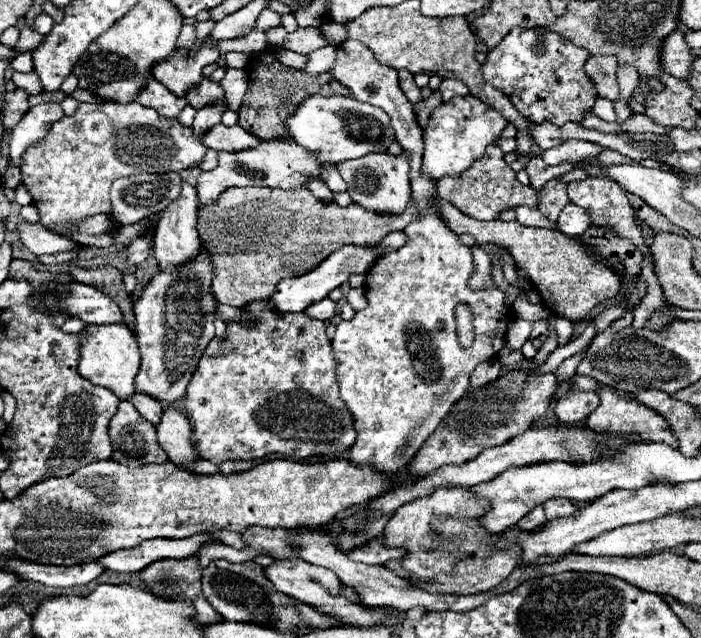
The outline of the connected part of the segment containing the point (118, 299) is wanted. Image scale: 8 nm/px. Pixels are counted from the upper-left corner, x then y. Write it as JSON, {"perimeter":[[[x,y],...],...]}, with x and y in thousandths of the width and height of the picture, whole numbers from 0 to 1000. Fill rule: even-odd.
{"perimeter":[[[103,415],[100,428],[103,428],[106,440],[131,447],[131,450],[148,456],[151,462],[157,462],[163,469],[163,475],[177,487],[180,509],[191,519],[194,506],[191,506],[188,469],[185,469],[185,462],[177,453],[177,444],[174,444],[177,431],[163,415],[146,415],[146,418],[137,418],[137,422],[117,422],[117,418]]]}

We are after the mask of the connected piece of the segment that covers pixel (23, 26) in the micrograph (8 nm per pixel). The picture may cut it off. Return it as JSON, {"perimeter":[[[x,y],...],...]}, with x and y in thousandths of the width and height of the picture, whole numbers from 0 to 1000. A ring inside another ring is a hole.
{"perimeter":[[[31,24],[26,27],[23,33],[23,42],[29,45],[29,61],[20,74],[23,83],[31,83],[31,80],[46,80],[57,64],[60,64],[60,55],[54,49],[49,49],[43,39],[40,39],[40,30]]]}

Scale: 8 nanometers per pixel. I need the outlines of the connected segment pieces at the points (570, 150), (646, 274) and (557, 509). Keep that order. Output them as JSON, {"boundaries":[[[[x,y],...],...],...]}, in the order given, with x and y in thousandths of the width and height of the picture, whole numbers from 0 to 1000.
{"boundaries":[[[[810,218],[810,221],[802,221],[799,227],[793,227],[790,234],[773,237],[773,249],[782,259],[793,259],[793,255],[802,255],[802,252],[827,252],[827,249],[850,246],[856,237],[859,237],[859,230],[850,227],[850,224]]],[[[917,404],[914,431],[924,445],[924,450],[922,464],[902,489],[904,495],[902,513],[904,513],[904,516],[919,513],[924,497],[934,487],[943,484],[947,478],[944,455],[932,426],[929,406]]],[[[782,782],[782,785],[776,785],[773,795],[776,795],[782,813],[787,813],[787,810],[807,810],[810,804],[822,801],[822,795],[810,782]]]]}

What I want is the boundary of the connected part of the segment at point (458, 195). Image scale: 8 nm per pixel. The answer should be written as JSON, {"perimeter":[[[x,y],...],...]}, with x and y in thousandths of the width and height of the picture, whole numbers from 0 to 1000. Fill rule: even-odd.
{"perimeter":[[[696,227],[690,246],[685,252],[679,252],[679,259],[673,259],[673,265],[668,265],[668,271],[659,271],[656,277],[631,277],[628,284],[622,284],[622,296],[625,296],[625,309],[628,312],[645,318],[662,337],[673,337],[676,343],[688,343],[688,346],[708,343],[719,328],[736,328],[742,321],[750,321],[750,324],[759,324],[759,328],[767,324],[767,299],[759,296],[759,293],[748,293],[736,281],[736,271],[719,252],[719,240],[716,240],[716,234],[710,227]]]}

